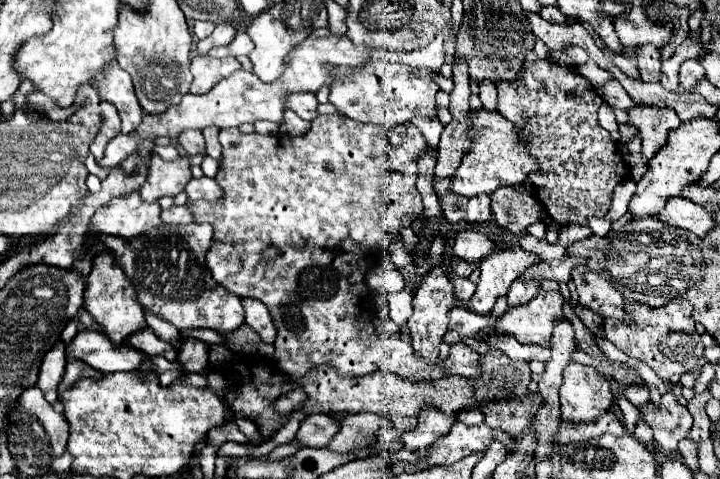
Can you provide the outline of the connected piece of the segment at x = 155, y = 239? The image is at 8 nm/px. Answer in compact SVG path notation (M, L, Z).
M162 224L132 240L100 234L98 240L114 254L128 280L136 288L144 310L158 314L178 330L212 328L220 334L236 330L244 322L244 308L236 294L218 286L206 268L206 254L212 244L210 224L168 226Z

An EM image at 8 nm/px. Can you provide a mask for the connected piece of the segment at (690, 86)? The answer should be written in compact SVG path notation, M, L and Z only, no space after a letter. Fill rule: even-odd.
M686 60L682 66L680 66L680 86L686 90L686 92L694 92L698 80L704 80L704 68L700 64L700 60Z

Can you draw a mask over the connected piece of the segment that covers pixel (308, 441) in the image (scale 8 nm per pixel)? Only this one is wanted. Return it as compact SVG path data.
M310 414L300 422L300 428L294 436L294 442L304 448L326 448L332 436L338 432L338 422L326 414Z

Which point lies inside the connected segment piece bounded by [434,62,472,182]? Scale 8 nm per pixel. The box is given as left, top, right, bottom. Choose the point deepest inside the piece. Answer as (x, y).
(455, 142)

